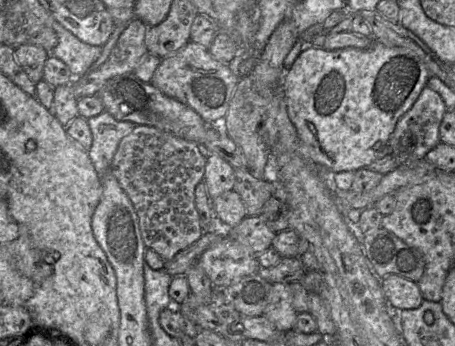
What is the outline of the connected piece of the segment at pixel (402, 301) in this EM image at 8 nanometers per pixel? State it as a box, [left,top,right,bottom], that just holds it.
[381,275,424,310]

